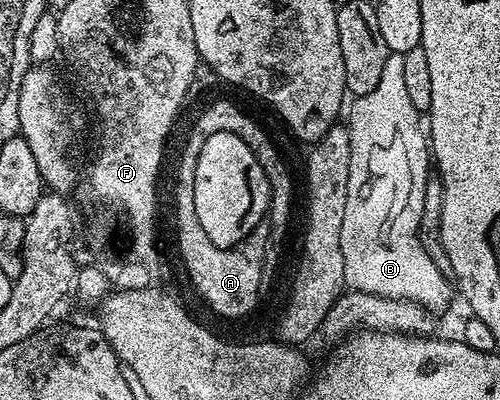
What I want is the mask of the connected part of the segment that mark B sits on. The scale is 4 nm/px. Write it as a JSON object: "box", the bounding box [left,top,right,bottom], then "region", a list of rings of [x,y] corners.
{"box":[341,54,453,314],"region":[[[399,54],[388,55],[385,62],[385,70],[381,70],[381,79],[377,81],[377,86],[373,90],[369,90],[369,94],[354,97],[355,105],[351,108],[351,120],[349,119],[349,138],[351,139],[351,157],[349,158],[349,190],[345,198],[345,222],[341,222],[341,240],[355,240],[355,244],[351,244],[351,248],[341,248],[341,254],[347,252],[345,260],[345,274],[343,275],[346,287],[357,291],[368,292],[371,295],[384,296],[387,299],[408,300],[411,303],[420,304],[421,307],[429,312],[436,314],[442,313],[441,310],[451,300],[451,288],[453,292],[453,284],[450,279],[444,277],[437,270],[436,263],[425,254],[425,246],[421,246],[421,238],[419,237],[419,223],[423,217],[423,201],[417,198],[417,190],[415,194],[415,176],[411,173],[411,160],[407,157],[407,144],[403,141],[403,136],[399,133],[399,112],[415,112],[413,102],[409,102],[409,93],[405,91],[405,81],[403,79],[403,58]]]}

